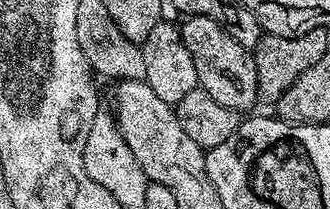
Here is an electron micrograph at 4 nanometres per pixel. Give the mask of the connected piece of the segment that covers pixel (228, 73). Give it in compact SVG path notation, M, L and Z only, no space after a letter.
M188 16L181 21L180 27L184 46L188 46L188 54L192 54L192 63L196 65L196 78L199 88L203 88L208 94L212 94L212 98L216 98L216 102L220 102L220 106L228 106L239 114L245 113L245 108L252 107L254 103L259 103L256 66L251 49L240 46L240 42L236 42L236 38L232 38L232 34L224 31L219 24L212 22L212 18Z

